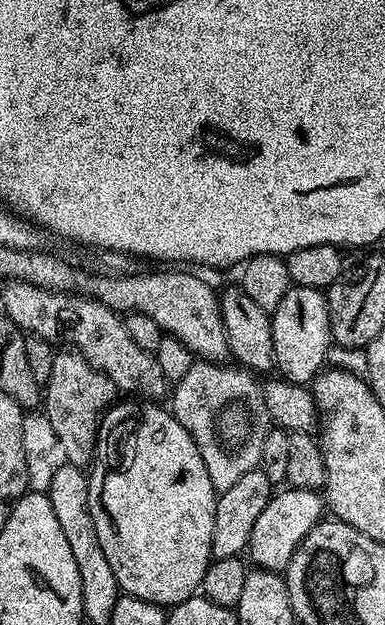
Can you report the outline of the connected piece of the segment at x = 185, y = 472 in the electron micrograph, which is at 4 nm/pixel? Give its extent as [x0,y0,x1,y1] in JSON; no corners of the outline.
[87,400,218,608]

